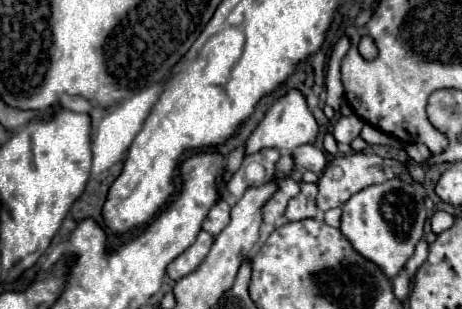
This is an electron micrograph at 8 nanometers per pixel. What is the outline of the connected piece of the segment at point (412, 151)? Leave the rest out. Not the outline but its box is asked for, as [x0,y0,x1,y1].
[405,144,431,166]

